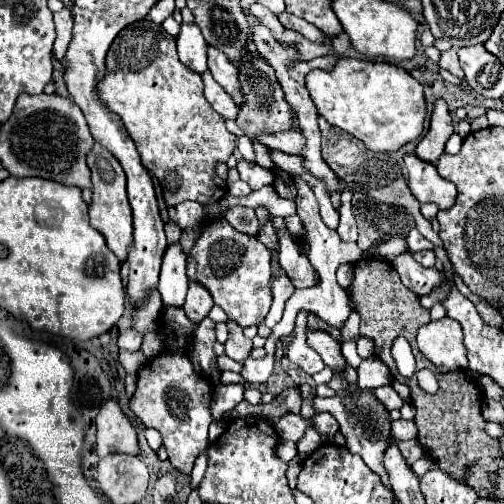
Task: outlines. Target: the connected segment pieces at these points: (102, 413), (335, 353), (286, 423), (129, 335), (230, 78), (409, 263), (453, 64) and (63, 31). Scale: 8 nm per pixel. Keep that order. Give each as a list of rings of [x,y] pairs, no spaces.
[[[115,400],[105,402],[97,414],[97,454],[105,458],[109,452],[139,454],[135,428]]]
[[[307,328],[307,344],[313,350],[317,350],[319,356],[323,358],[323,362],[327,366],[331,366],[333,370],[341,370],[345,366],[339,342],[335,342],[335,338],[331,338],[331,334],[327,334],[325,330]]]
[[[285,414],[273,426],[283,440],[291,440],[291,442],[297,442],[305,432],[305,420],[301,420],[301,416],[297,414]]]
[[[125,330],[125,332],[121,332],[121,336],[119,336],[119,348],[121,350],[127,350],[127,352],[137,352],[137,350],[141,350],[141,340],[143,340],[143,336],[141,334],[137,334],[135,330]]]
[[[213,46],[207,48],[207,56],[209,56],[209,70],[211,70],[213,78],[233,96],[235,104],[239,106],[239,104],[243,102],[243,96],[241,96],[241,92],[239,92],[237,68],[229,62],[229,58],[227,58],[221,50],[217,50],[217,48],[213,48]]]
[[[405,250],[397,258],[393,258],[393,268],[401,276],[401,282],[415,294],[425,296],[429,294],[435,286],[443,282],[443,272],[437,268],[425,268],[413,260],[413,252]]]
[[[451,48],[451,50],[447,50],[447,52],[441,52],[439,68],[449,70],[449,72],[455,74],[457,78],[463,78],[463,72],[461,72],[461,66],[459,66],[459,60],[457,60],[457,50],[455,50],[455,48]]]
[[[65,6],[61,12],[55,12],[55,32],[57,32],[57,38],[55,38],[53,52],[55,52],[57,60],[63,60],[63,56],[65,56],[67,44],[71,40],[71,28],[73,28],[71,8]]]

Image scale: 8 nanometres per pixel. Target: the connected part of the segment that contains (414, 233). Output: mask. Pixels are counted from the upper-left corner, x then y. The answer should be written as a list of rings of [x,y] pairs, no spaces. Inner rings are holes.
[[[413,228],[411,232],[409,232],[409,236],[407,236],[407,242],[409,242],[409,248],[413,248],[413,252],[417,252],[417,250],[427,250],[427,248],[433,248],[433,244],[425,238],[425,236],[421,236],[421,232],[417,230],[417,228]]]

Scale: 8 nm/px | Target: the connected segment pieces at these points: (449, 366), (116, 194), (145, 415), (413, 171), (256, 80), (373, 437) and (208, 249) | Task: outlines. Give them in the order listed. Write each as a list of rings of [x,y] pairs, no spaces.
[[[449,316],[421,326],[417,332],[417,346],[423,356],[437,366],[439,372],[467,368],[461,326]]]
[[[95,142],[93,150],[89,152],[87,164],[93,172],[93,204],[89,208],[91,226],[105,236],[107,248],[111,252],[115,252],[115,256],[123,264],[129,258],[129,248],[133,246],[133,212],[129,208],[125,172],[121,168],[121,164],[115,160],[115,156],[109,154],[109,150],[101,148],[99,142]]]
[[[161,354],[151,358],[137,374],[137,390],[129,402],[129,408],[143,420],[145,426],[151,426],[161,434],[169,460],[181,474],[189,474],[193,470],[195,458],[209,444],[207,430],[211,424],[211,396],[211,384],[193,370],[189,356],[185,354]]]
[[[415,152],[405,154],[403,162],[409,172],[409,188],[419,202],[433,202],[441,210],[447,210],[455,204],[455,184],[437,176],[437,168],[433,162],[421,160]]]
[[[251,46],[245,48],[245,60],[241,60],[239,66],[239,78],[241,78],[241,92],[245,92],[245,108],[239,108],[239,114],[235,118],[237,126],[249,136],[253,148],[255,148],[255,162],[275,170],[275,162],[271,160],[271,148],[259,142],[261,134],[277,134],[277,132],[293,132],[297,130],[295,126],[295,112],[289,108],[289,102],[285,102],[283,88],[273,72],[273,66],[259,56]]]
[[[349,392],[351,396],[333,396],[333,398],[315,398],[313,402],[313,408],[315,410],[327,410],[331,412],[339,426],[341,426],[341,432],[345,434],[347,438],[347,448],[353,452],[353,454],[359,454],[363,458],[363,462],[381,476],[383,484],[389,486],[387,482],[387,474],[381,466],[381,458],[383,458],[383,452],[385,448],[389,446],[389,440],[391,440],[391,420],[389,420],[389,412],[385,410],[385,406],[373,396],[373,392]]]
[[[213,220],[201,232],[199,240],[189,252],[187,276],[205,284],[215,304],[219,304],[239,326],[257,324],[259,318],[265,318],[271,308],[271,252],[259,242],[257,236],[235,230],[227,220]]]

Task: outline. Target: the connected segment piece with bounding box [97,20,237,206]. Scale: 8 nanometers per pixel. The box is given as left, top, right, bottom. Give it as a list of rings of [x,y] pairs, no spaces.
[[[139,20],[137,24],[129,24],[117,40],[113,40],[107,52],[107,72],[97,84],[97,92],[101,100],[121,116],[131,140],[141,154],[143,166],[157,176],[163,186],[163,196],[167,206],[177,206],[185,200],[197,200],[201,204],[213,204],[227,194],[227,184],[215,174],[217,162],[227,162],[227,158],[235,150],[235,140],[227,128],[221,114],[217,114],[211,104],[203,96],[203,82],[197,72],[189,72],[185,64],[181,64],[175,48],[175,38],[169,36],[161,26],[151,20]]]

